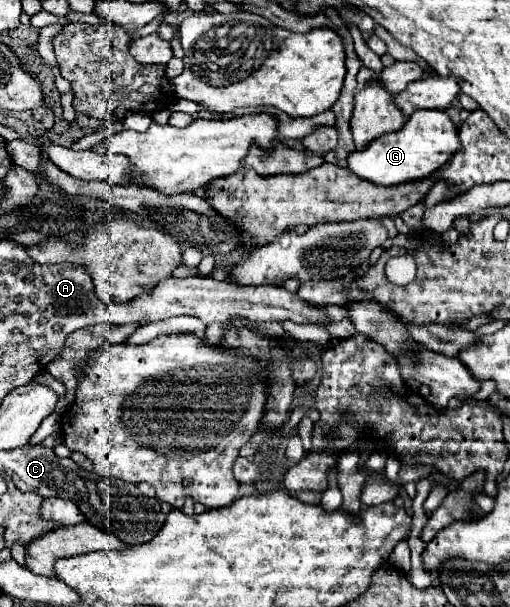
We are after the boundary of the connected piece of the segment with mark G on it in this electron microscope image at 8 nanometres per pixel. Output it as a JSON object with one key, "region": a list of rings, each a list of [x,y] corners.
{"region":[[[418,110],[406,120],[402,130],[380,136],[362,152],[352,152],[348,156],[348,168],[360,178],[380,186],[416,182],[430,178],[436,170],[448,164],[452,156],[460,152],[460,146],[458,128],[448,118],[448,114],[442,110]]]}

